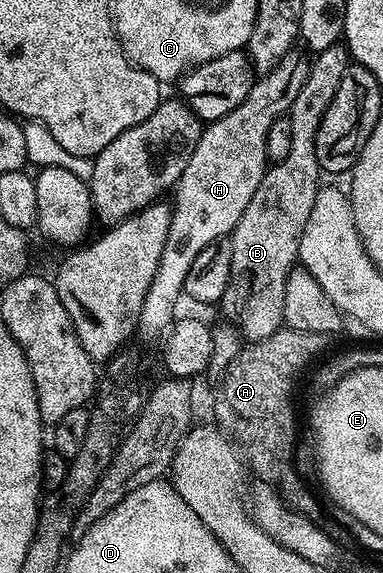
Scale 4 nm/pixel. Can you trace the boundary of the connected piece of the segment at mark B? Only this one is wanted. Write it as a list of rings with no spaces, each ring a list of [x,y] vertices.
[[[340,42],[311,57],[302,90],[298,90],[298,98],[294,98],[286,113],[290,122],[290,154],[265,171],[258,190],[254,190],[254,198],[250,198],[250,206],[242,210],[242,218],[238,218],[238,226],[232,231],[230,282],[219,307],[224,308],[229,316],[225,317],[240,329],[245,341],[269,338],[284,324],[286,282],[297,267],[302,230],[306,230],[314,198],[322,186],[316,153],[318,126],[326,114],[326,106],[330,106],[338,92],[338,82],[349,63],[348,49]]]

